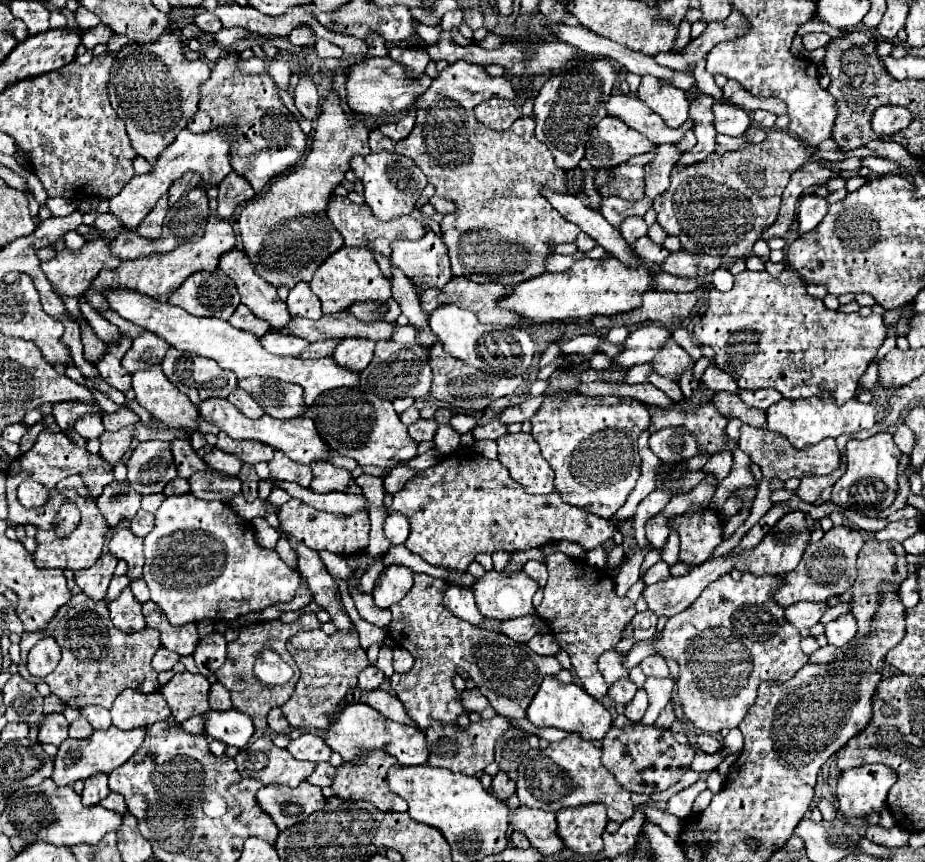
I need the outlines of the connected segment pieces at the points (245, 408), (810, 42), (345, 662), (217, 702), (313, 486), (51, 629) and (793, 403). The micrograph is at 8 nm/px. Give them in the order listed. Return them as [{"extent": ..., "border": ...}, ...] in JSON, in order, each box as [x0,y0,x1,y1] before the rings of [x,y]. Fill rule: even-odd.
[{"extent":[228,388,264,418],"border":[[[236,388],[228,400],[232,400],[232,404],[248,418],[258,418],[258,416],[264,416],[264,408],[260,408],[260,404],[256,400],[252,400],[252,396],[248,396],[246,392],[242,392],[240,388]]]},{"extent":[802,34,832,50],"border":[[[806,34],[806,36],[802,38],[806,50],[816,50],[816,48],[820,48],[820,46],[826,46],[830,40],[832,40],[832,38],[830,38],[828,34]]]},{"extent":[282,630,366,730],"border":[[[322,630],[312,632],[296,632],[288,638],[286,644],[294,662],[300,668],[300,680],[290,696],[290,700],[282,706],[284,716],[294,728],[318,728],[324,730],[334,720],[340,710],[344,696],[356,686],[358,672],[366,668],[366,652],[358,644],[358,632],[336,632],[326,636]]]},{"extent":[210,682,232,710],"border":[[[218,682],[212,684],[212,688],[210,688],[210,708],[212,710],[230,710],[232,708],[228,690],[224,686],[220,686]]]},{"extent":[310,462,350,492],"border":[[[312,462],[312,482],[310,482],[310,490],[314,492],[344,492],[348,488],[350,472],[344,468],[336,468],[330,462]]]},{"extent":[18,594,160,708],"border":[[[84,594],[72,596],[58,610],[56,618],[48,624],[48,634],[54,636],[62,648],[62,660],[56,666],[56,670],[44,678],[36,678],[28,672],[26,656],[28,656],[30,648],[40,638],[44,638],[44,632],[34,632],[34,634],[24,632],[22,640],[20,640],[22,658],[20,658],[18,672],[32,684],[46,682],[50,686],[52,694],[56,694],[62,700],[62,704],[66,704],[66,706],[82,708],[88,704],[96,704],[102,708],[110,708],[112,702],[116,700],[116,696],[124,688],[132,688],[132,690],[144,692],[144,694],[152,694],[160,688],[158,680],[156,680],[158,672],[150,666],[152,656],[160,648],[160,632],[156,632],[152,628],[144,628],[134,634],[124,634],[124,632],[116,630],[112,626],[108,608],[102,600],[94,602]]]},{"extent":[766,396,876,448],"border":[[[812,396],[812,398],[798,398],[788,400],[782,398],[780,402],[772,404],[766,410],[768,416],[768,430],[774,430],[786,436],[794,448],[804,448],[808,444],[818,444],[824,438],[838,438],[842,434],[858,434],[860,430],[872,428],[876,424],[876,410],[872,404],[862,404],[858,400],[848,400],[846,404],[838,406],[832,402],[832,396]]]}]

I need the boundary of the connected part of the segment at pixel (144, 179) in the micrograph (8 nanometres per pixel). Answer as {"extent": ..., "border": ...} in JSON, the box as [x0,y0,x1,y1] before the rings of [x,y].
{"extent":[110,128,238,230],"border":[[[184,128],[176,140],[160,154],[158,162],[154,164],[154,172],[150,174],[136,174],[118,196],[110,198],[110,214],[114,214],[116,218],[120,218],[122,226],[126,230],[136,230],[138,224],[146,218],[146,214],[154,208],[154,204],[168,192],[168,188],[172,186],[174,180],[178,180],[184,172],[194,170],[200,172],[202,182],[210,184],[210,186],[218,186],[230,172],[232,172],[232,164],[228,160],[228,152],[232,150],[232,144],[236,140],[238,132],[236,128],[232,131],[223,131],[220,128],[207,133],[194,134],[188,128]]]}

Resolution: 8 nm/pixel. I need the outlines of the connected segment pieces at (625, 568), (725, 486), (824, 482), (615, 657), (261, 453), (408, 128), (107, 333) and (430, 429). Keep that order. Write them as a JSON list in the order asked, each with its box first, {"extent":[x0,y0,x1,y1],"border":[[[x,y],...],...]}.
[{"extent":[614,548,652,596],"border":[[[636,548],[636,550],[632,550],[632,552],[626,556],[626,560],[622,562],[622,566],[620,566],[620,570],[618,570],[616,578],[614,578],[618,596],[626,596],[626,592],[630,590],[630,586],[638,582],[638,578],[640,578],[640,574],[638,574],[640,564],[642,564],[644,556],[646,556],[650,550],[652,550],[652,548],[648,548],[648,550],[646,550],[646,548]]]},{"extent":[710,448,758,508],"border":[[[734,448],[732,450],[732,458],[734,458],[734,464],[732,464],[732,470],[730,474],[718,484],[716,488],[716,494],[710,502],[710,506],[714,508],[722,508],[722,504],[726,502],[726,498],[736,492],[738,488],[748,488],[748,486],[758,486],[758,482],[754,480],[752,472],[750,472],[750,456],[744,454],[740,448]]]},{"extent":[796,468,844,504],"border":[[[840,468],[840,470],[836,470],[836,476],[822,476],[822,478],[802,478],[800,480],[800,486],[798,486],[798,490],[796,490],[796,496],[800,498],[800,500],[804,500],[804,502],[808,502],[808,504],[814,504],[816,502],[816,498],[820,496],[820,492],[824,490],[824,488],[828,488],[828,486],[832,486],[840,476],[838,474],[842,474],[844,470]]]},{"extent":[600,648,628,686],"border":[[[614,648],[604,652],[600,656],[600,672],[602,672],[608,686],[612,686],[618,678],[626,678],[628,670],[624,668],[624,656],[618,654]]]},{"extent":[216,432,274,464],"border":[[[224,432],[218,434],[218,442],[216,442],[218,450],[224,450],[228,454],[236,454],[242,462],[246,464],[258,464],[258,462],[270,462],[274,456],[274,448],[254,442],[254,440],[232,440],[228,438]]]},{"extent":[378,116,414,142],"border":[[[404,116],[404,118],[398,120],[398,122],[386,122],[386,124],[380,124],[378,130],[380,130],[384,136],[392,138],[394,142],[400,142],[400,140],[404,140],[404,138],[412,132],[414,125],[414,116]]]},{"extent":[79,297,120,344],"border":[[[82,297],[79,298],[79,307],[95,334],[102,341],[109,344],[120,338],[119,328],[104,319]]]},{"extent":[408,420,438,442],"border":[[[418,420],[412,426],[408,426],[408,432],[410,432],[410,436],[416,442],[432,440],[434,434],[436,434],[436,430],[438,430],[438,422],[436,420]]]}]

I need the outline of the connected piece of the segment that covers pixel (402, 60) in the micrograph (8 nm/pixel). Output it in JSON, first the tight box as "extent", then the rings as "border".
{"extent":[388,48,428,76],"border":[[[392,48],[388,54],[392,60],[396,60],[398,64],[404,64],[404,68],[408,68],[408,72],[412,72],[412,76],[422,76],[424,68],[428,64],[428,54],[424,50],[402,50],[402,48]]]}

